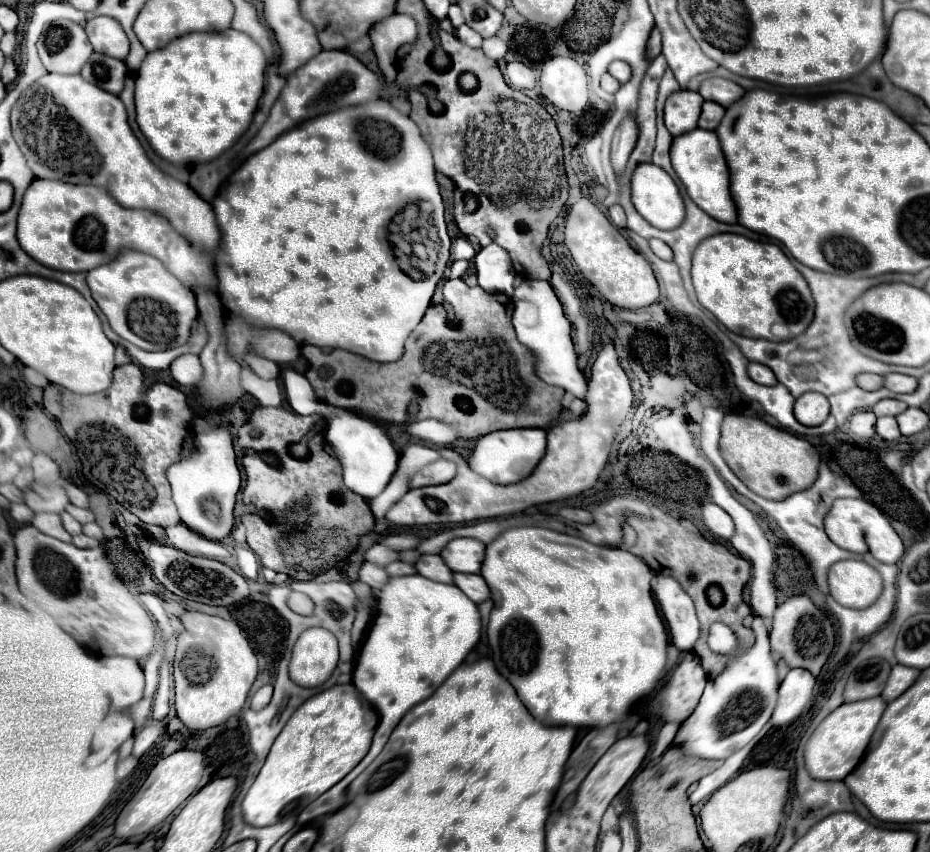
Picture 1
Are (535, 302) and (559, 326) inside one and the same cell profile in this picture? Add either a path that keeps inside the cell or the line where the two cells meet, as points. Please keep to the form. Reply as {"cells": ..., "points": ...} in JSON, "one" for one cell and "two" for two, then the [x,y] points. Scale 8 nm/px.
{"cells":"one","points":[[547,311]]}

